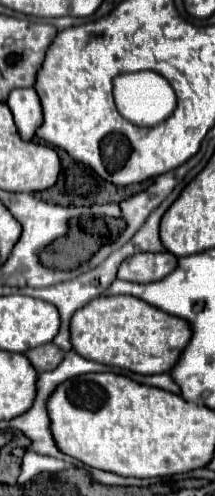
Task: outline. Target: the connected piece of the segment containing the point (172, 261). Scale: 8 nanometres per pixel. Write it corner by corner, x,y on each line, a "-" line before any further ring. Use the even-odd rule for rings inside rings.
140,252
122,262
118,270
118,278
138,284
142,282
148,284
166,278
170,272
176,270
176,266
178,266
178,258
170,252
162,252
162,254

